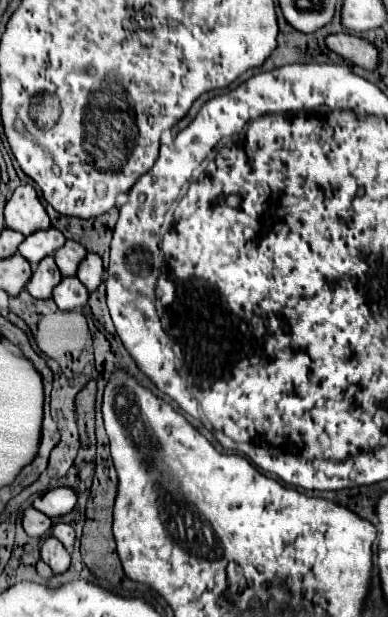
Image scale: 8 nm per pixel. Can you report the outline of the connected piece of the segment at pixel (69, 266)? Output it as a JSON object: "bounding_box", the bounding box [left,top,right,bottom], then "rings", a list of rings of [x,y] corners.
{"bounding_box":[55,240,87,276],"rings":[[[67,240],[65,246],[61,250],[57,250],[55,262],[57,262],[57,266],[59,266],[63,276],[75,276],[81,260],[85,256],[87,256],[87,250],[81,244],[77,244],[73,240]]]}

